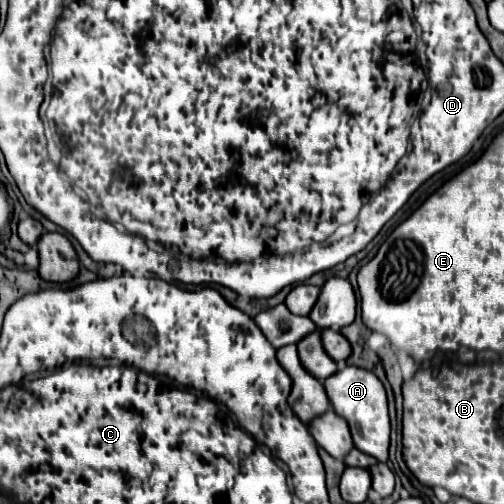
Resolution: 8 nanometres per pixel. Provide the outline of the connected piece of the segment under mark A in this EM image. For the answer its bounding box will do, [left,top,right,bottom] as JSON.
[324,366,390,462]

